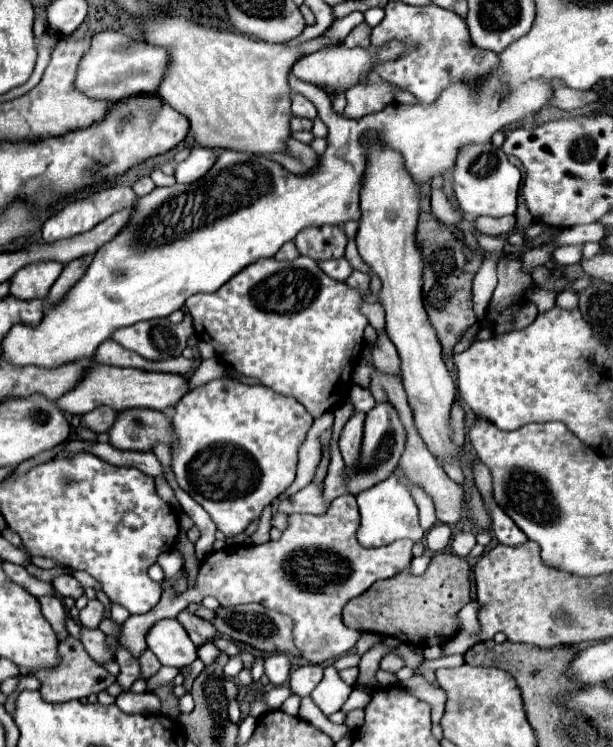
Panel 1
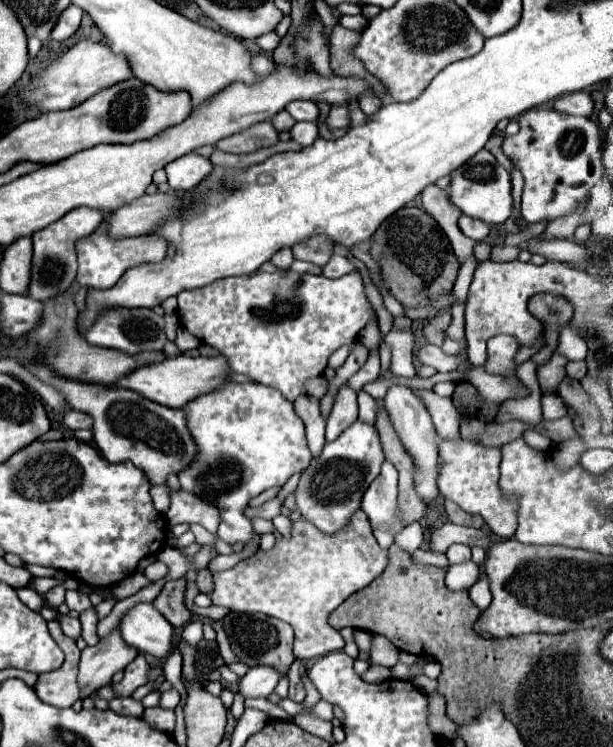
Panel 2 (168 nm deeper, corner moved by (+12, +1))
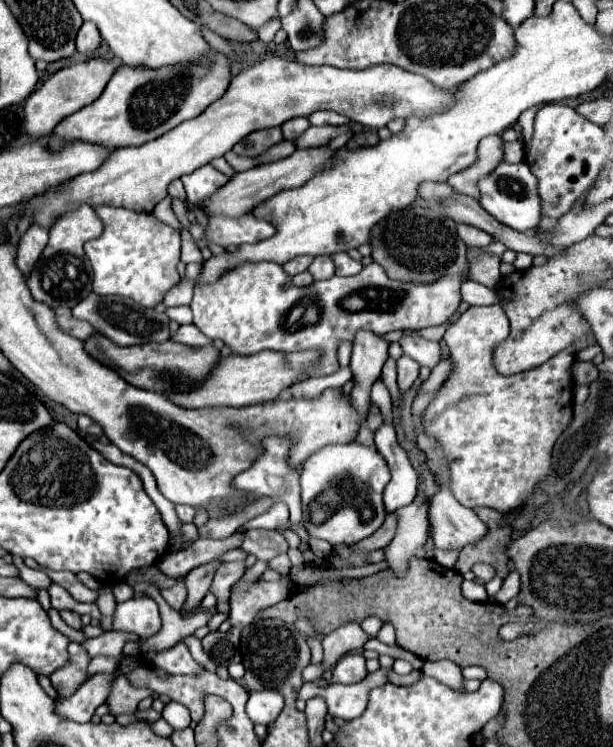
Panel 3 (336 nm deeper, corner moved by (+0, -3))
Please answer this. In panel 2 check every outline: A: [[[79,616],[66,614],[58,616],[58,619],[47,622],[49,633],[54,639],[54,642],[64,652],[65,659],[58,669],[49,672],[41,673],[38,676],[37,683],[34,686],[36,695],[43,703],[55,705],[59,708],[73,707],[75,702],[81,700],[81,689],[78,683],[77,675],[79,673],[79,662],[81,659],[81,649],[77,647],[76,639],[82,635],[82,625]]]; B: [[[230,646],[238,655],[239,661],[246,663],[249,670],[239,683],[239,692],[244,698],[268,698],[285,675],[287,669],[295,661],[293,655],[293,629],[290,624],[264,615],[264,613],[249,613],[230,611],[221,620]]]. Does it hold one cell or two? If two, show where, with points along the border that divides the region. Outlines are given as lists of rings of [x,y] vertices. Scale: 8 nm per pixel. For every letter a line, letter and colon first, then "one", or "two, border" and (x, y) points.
A: two, border (58, 619), (60, 629), (75, 640)
B: two, border (249, 667), (256, 664), (270, 664), (281, 675)

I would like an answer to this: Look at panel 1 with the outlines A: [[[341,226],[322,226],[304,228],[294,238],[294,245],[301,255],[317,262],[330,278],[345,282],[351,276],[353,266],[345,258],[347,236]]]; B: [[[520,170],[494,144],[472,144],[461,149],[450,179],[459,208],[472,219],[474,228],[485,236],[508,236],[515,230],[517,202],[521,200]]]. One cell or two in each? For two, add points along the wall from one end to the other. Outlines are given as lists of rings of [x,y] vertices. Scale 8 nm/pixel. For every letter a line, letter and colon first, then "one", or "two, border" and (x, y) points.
A: two, border (344, 257), (324, 259), (317, 262)
B: two, border (513, 215), (509, 214), (499, 217), (480, 215), (472, 219)

